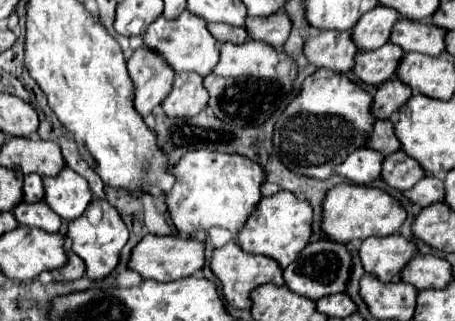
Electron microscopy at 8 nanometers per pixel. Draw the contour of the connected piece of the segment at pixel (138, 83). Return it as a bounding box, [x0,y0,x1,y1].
[128,47,174,117]

